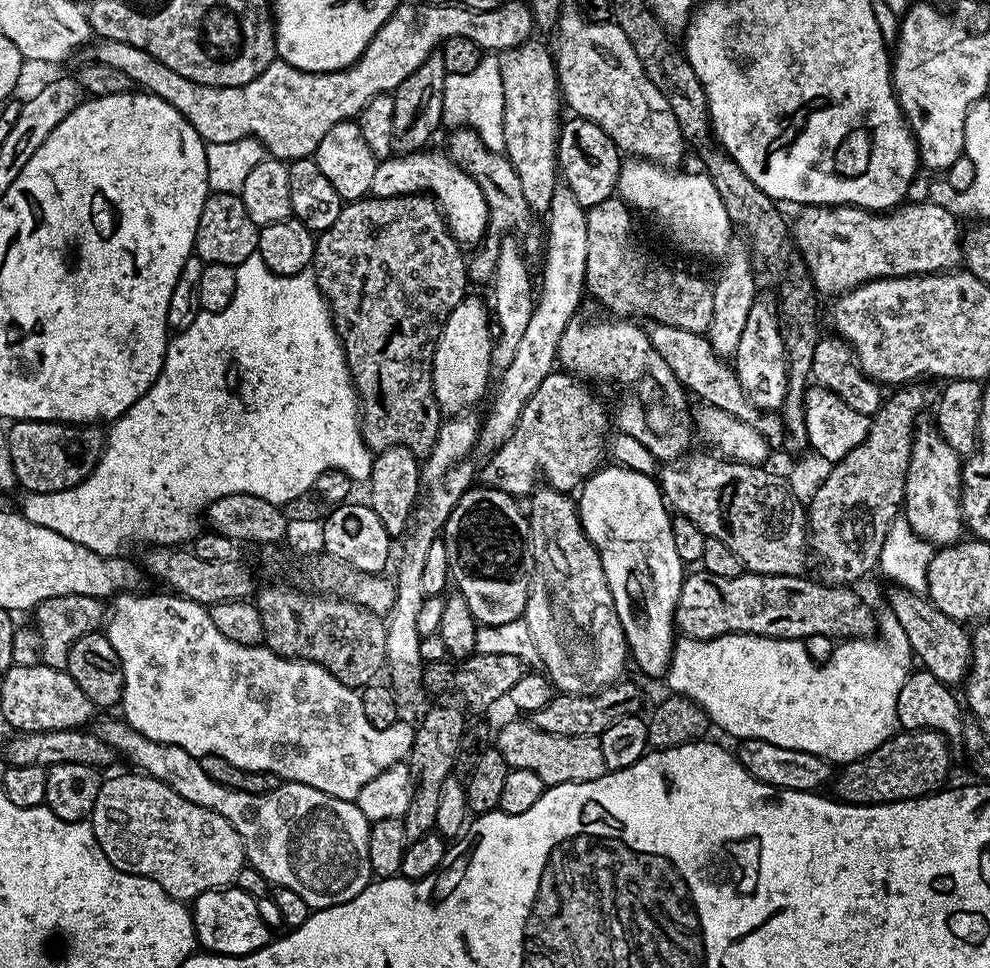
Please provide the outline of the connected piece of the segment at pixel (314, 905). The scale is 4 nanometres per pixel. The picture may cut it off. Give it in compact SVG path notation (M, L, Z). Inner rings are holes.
M123 719L104 720L100 725L95 725L94 731L123 759L125 756L136 767L133 769L139 770L143 775L153 776L163 784L168 784L170 790L174 790L174 794L182 794L186 802L194 802L198 806L222 814L222 818L226 818L242 838L247 863L260 871L269 885L294 890L294 894L302 897L302 902L306 902L309 909L319 910L342 902L350 902L350 898L362 894L364 887L373 879L368 849L370 822L364 817L362 810L358 810L355 802L322 794L322 790L314 790L314 786L291 782L281 782L278 790L262 794L234 790L214 782L214 778L210 778L210 774L202 770L197 757L191 756L186 750L173 744L163 744L146 738Z

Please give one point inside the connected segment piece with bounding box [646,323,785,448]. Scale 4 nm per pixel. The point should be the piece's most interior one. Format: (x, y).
(701, 372)

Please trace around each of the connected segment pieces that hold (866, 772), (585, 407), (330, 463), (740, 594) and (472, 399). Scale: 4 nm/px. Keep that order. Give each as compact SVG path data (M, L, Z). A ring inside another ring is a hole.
M897 731L882 746L870 750L857 760L851 760L835 773L830 788L833 788L835 799L841 804L893 804L899 800L916 800L919 796L930 796L941 787L940 784L948 776L948 767L952 764L952 756L948 753L949 741L941 732L909 732Z
M553 370L521 410L516 428L502 442L496 452L484 460L484 468L479 469L478 480L481 485L497 488L513 498L527 497L537 487L536 476L544 475L543 483L559 492L568 494L587 477L596 471L600 456L600 438L610 428L610 416L604 413L604 404L588 389L583 379L565 370Z
M257 254L235 265L236 293L234 298L220 312L200 311L198 318L189 328L177 331L168 341L164 355L164 365L150 390L126 414L122 414L107 429L104 453L91 474L82 483L61 492L29 492L18 505L19 511L35 524L62 534L90 550L103 556L118 556L127 544L143 546L184 546L201 531L201 513L213 500L226 494L254 494L265 496L272 504L285 505L288 500L304 492L313 491L318 474L322 470L338 468L345 472L353 482L367 481L372 474L373 453L364 442L362 425L358 419L358 397L352 386L352 376L348 373L348 363L344 361L344 347L340 345L340 336L332 326L332 314L328 310L328 301L320 293L315 271L305 270L293 276L274 274L262 262Z
M703 570L692 571L680 586L674 619L679 635L690 640L713 640L733 634L801 642L810 634L868 638L876 628L875 614L848 586L825 584L816 578L804 580L803 575L763 576L745 570L734 578L718 578Z
M465 295L464 300L450 310L450 318L446 318L432 352L432 389L445 417L475 409L472 407L487 394L488 379L492 376L494 328L490 323L490 308L472 295Z

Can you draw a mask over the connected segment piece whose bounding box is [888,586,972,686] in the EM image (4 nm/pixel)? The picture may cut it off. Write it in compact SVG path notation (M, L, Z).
M889 587L888 608L896 619L898 627L904 631L904 640L912 647L914 655L920 659L919 667L934 674L943 684L956 686L968 675L972 666L972 638L961 621L950 618L934 606L927 595L911 592L905 588Z

